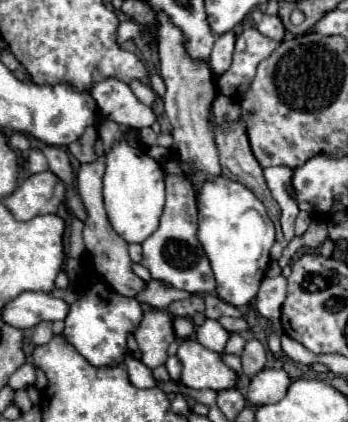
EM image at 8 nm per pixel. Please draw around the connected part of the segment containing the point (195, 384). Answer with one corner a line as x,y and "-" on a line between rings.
184,339
178,347
182,361
182,383
192,389
232,389
238,385
238,373
224,363
220,353
206,349
196,339

